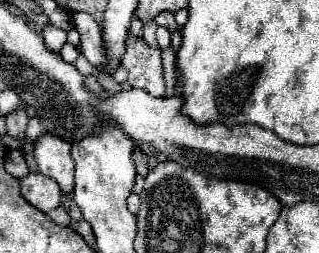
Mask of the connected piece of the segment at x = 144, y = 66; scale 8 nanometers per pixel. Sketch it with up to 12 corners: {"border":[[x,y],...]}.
{"border":[[128,37],[128,85],[164,95],[160,49]]}

